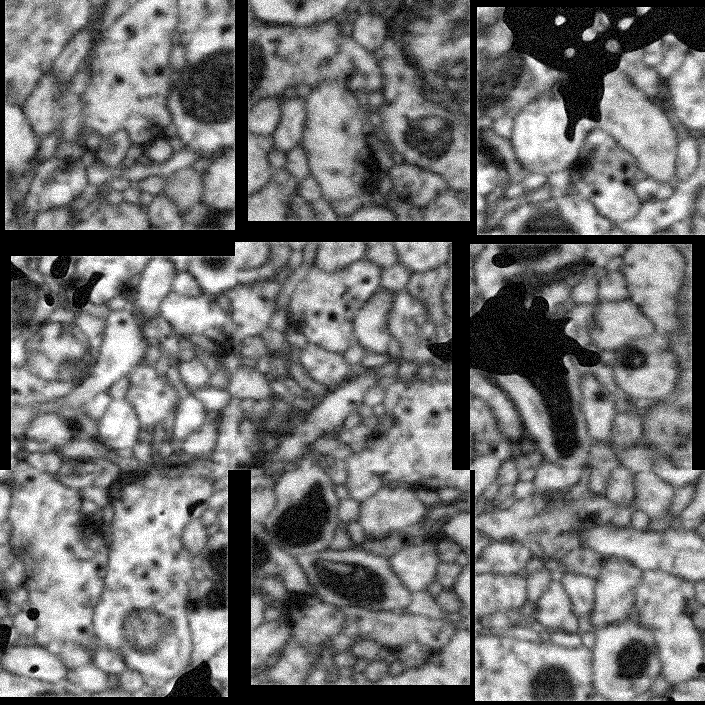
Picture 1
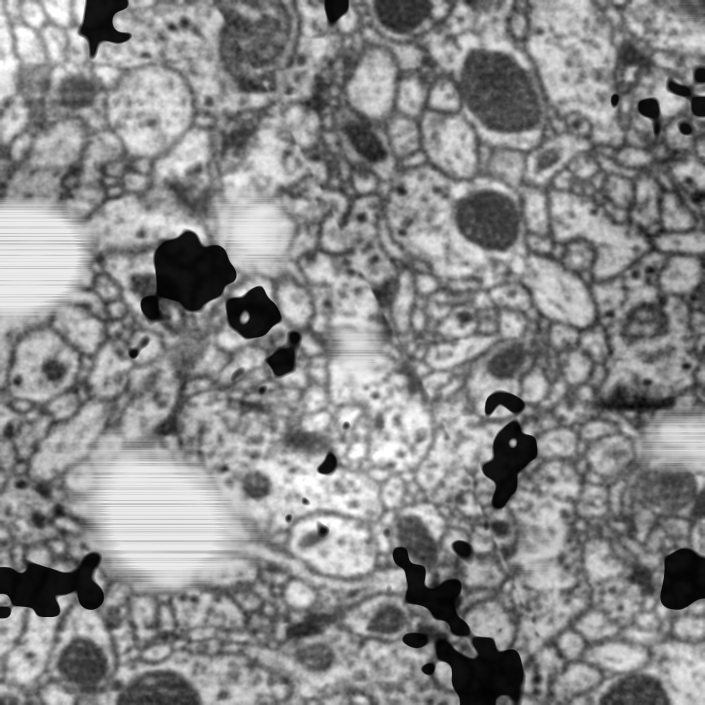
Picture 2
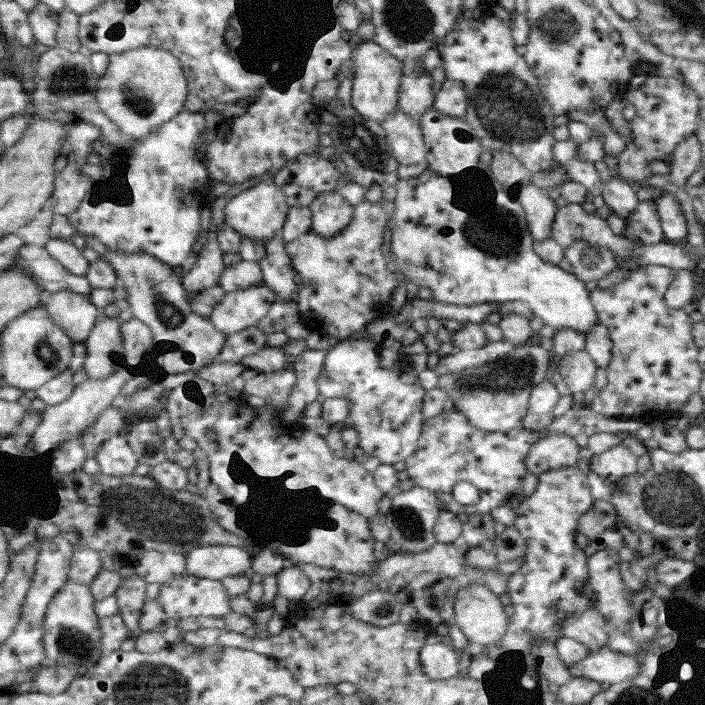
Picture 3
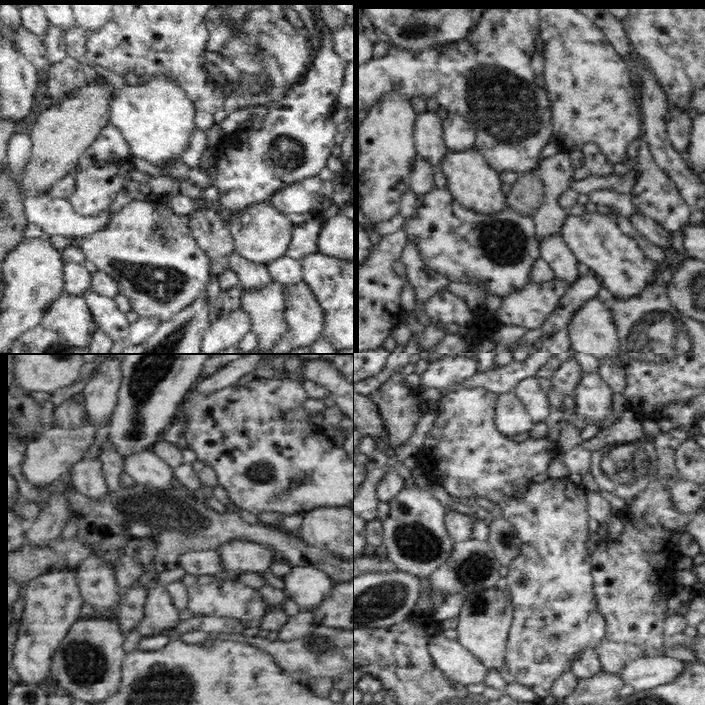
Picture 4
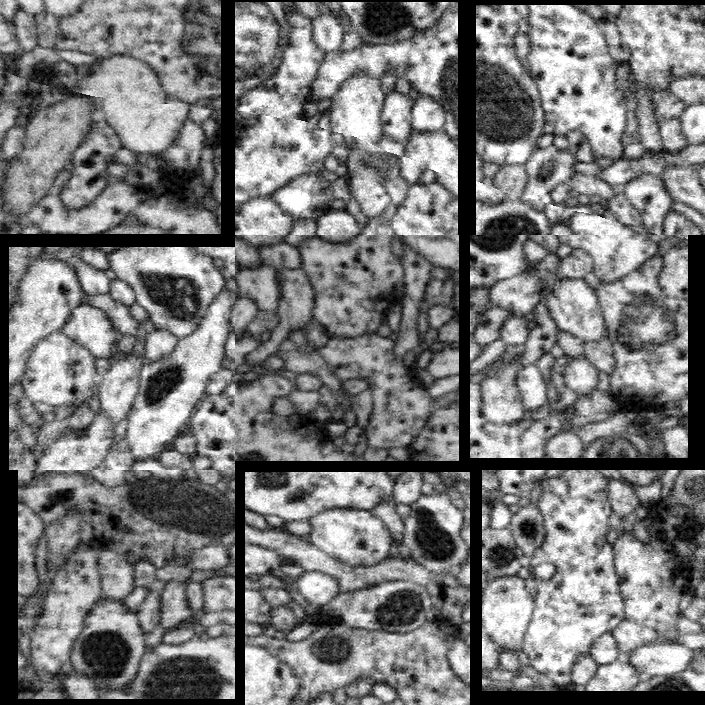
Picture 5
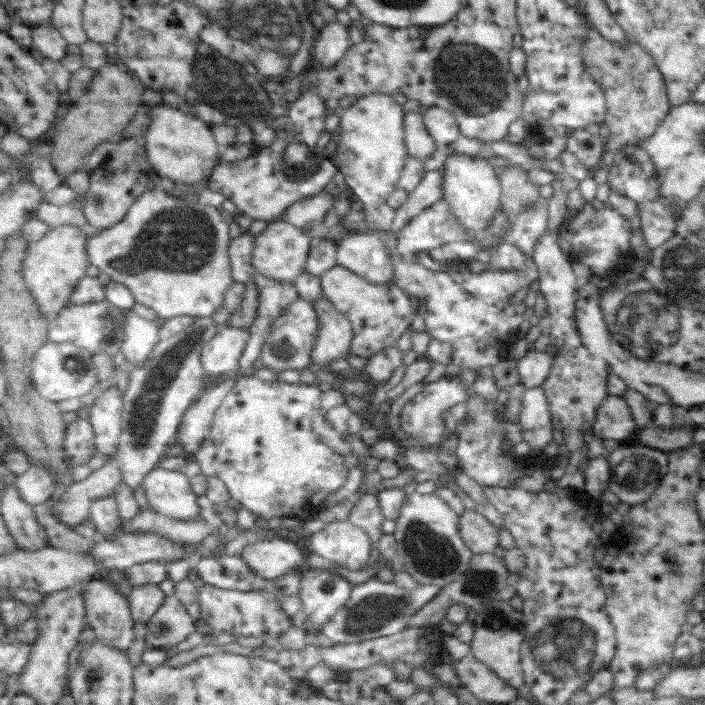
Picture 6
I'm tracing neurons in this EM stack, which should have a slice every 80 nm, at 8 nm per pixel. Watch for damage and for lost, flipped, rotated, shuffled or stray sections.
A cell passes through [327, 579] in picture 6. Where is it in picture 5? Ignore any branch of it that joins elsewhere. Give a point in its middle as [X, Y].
[318, 589]

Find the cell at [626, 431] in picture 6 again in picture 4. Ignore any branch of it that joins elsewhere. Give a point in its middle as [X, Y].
[594, 398]

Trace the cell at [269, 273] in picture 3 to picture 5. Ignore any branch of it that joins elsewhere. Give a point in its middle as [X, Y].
[299, 298]

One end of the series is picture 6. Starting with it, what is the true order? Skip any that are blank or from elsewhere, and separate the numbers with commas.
6, 1, 4, 5, 2, 3

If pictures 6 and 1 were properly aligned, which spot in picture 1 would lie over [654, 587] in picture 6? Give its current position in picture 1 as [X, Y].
[56, 569]

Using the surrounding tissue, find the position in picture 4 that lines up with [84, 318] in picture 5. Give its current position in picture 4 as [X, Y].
[64, 308]

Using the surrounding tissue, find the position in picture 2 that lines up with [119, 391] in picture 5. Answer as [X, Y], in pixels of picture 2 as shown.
[105, 389]

